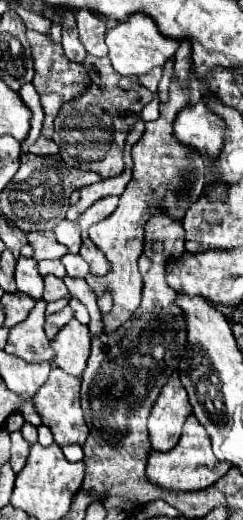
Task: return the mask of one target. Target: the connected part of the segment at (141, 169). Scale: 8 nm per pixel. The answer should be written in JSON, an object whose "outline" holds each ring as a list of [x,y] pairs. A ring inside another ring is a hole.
{"outline":[[[172,79],[170,99],[160,105],[160,117],[156,121],[146,123],[146,131],[142,139],[132,147],[134,173],[132,173],[132,181],[128,183],[126,191],[120,195],[120,203],[116,211],[110,217],[94,223],[88,229],[90,241],[106,255],[110,263],[110,271],[104,277],[94,277],[94,275],[86,277],[86,283],[94,289],[96,295],[110,293],[114,299],[112,311],[102,315],[104,333],[110,333],[122,327],[134,315],[136,307],[140,305],[142,277],[138,271],[138,257],[142,255],[144,223],[148,219],[150,207],[154,207],[156,203],[162,203],[174,217],[182,219],[184,211],[194,201],[200,199],[200,193],[204,189],[204,161],[194,149],[184,147],[174,139],[172,121],[184,105],[196,103],[200,99],[202,89],[204,89],[202,83],[198,83],[196,79],[192,79],[190,85],[178,85]],[[182,175],[184,175],[184,185],[182,185]]]}

